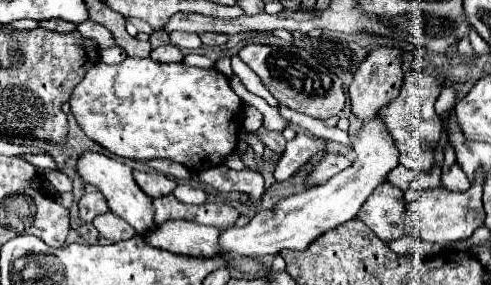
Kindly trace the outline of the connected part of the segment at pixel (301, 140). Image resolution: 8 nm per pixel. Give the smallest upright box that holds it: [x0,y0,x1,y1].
[274,133,324,181]

